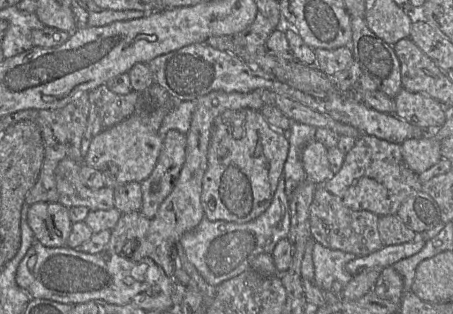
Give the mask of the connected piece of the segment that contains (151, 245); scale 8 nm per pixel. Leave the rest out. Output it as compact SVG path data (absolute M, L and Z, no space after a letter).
M213 91L199 97L194 102L195 110L186 135L186 158L178 180L172 192L161 203L155 217L150 222L146 236L140 241L139 246L124 257L132 261L140 261L144 257L151 258L171 278L174 275L174 267L171 261L173 245L179 242L183 234L197 227L204 217L201 204L202 180L208 167L208 147L214 121L229 110L251 109L260 111L265 104L260 92L227 93L224 91Z

